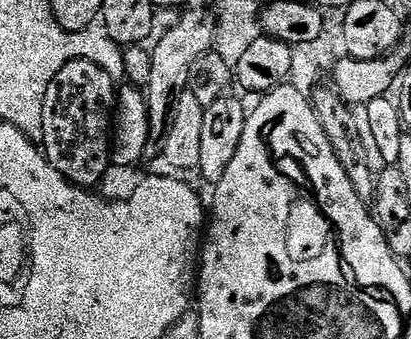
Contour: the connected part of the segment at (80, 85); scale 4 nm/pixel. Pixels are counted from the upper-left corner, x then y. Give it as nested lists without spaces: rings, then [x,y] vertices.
[[[74,60],[49,85],[43,110],[42,150],[47,160],[70,183],[84,189],[94,188],[112,165],[113,112],[117,106],[117,83],[105,69],[88,60]]]

